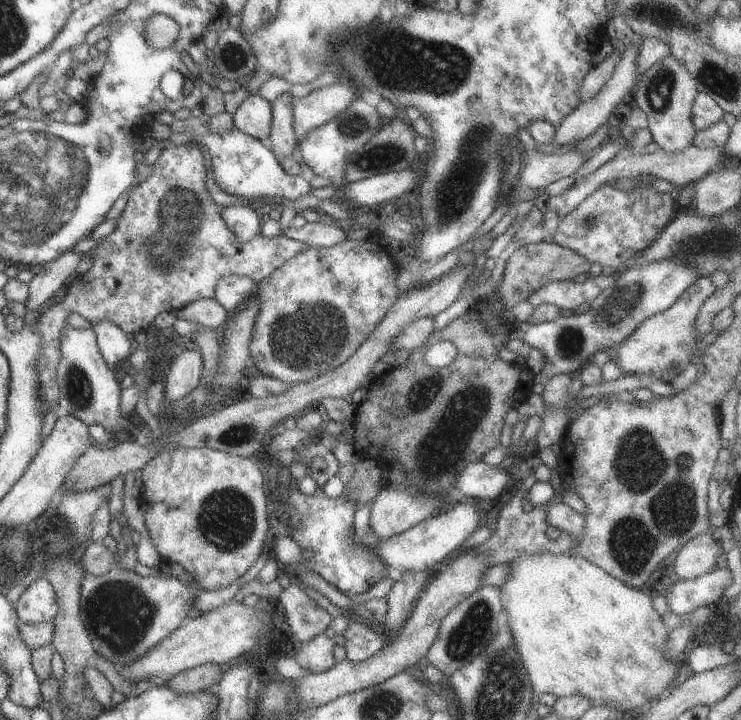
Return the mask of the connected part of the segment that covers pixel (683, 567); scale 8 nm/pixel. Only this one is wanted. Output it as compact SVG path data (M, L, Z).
M715 532L695 536L681 550L675 552L673 572L677 580L695 580L709 574L715 568L715 560L721 556Z

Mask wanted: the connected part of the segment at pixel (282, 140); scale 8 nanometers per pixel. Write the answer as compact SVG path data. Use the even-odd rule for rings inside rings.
M279 94L271 102L271 132L269 132L269 144L275 158L281 162L285 156L297 156L297 140L293 132L293 108L291 102L293 96Z

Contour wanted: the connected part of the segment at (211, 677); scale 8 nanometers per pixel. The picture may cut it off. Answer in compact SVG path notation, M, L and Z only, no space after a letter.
M217 664L195 666L175 674L163 686L177 692L179 696L189 696L189 694L211 690L211 686L215 686L221 680L221 674L223 674L223 666L217 666Z

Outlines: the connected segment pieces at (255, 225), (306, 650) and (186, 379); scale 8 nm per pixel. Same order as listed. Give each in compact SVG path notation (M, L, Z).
M223 208L221 218L227 224L227 228L235 234L237 242L241 242L241 244L251 240L253 236L257 236L261 230L261 224L265 220L251 208Z
M323 632L323 634L317 634L303 644L297 644L293 650L293 660L297 658L299 660L297 664L311 670L313 674L321 674L335 664L333 648L335 648L335 644Z
M185 346L183 352L173 360L173 366L169 368L165 376L165 402L175 402L189 392L193 392L199 386L203 370L203 356L193 346Z

